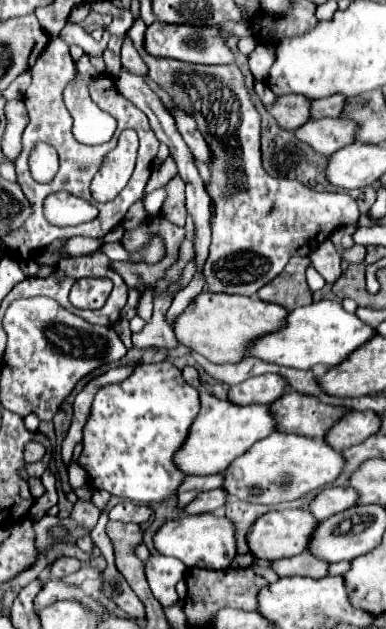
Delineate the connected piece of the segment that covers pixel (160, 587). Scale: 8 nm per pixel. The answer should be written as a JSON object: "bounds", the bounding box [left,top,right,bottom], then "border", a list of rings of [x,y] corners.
{"bounds":[146,555,186,606],"border":[[[150,555],[146,562],[146,578],[150,582],[152,594],[162,606],[170,606],[178,600],[174,590],[176,582],[184,578],[186,568],[180,568],[180,560],[174,557]]]}

